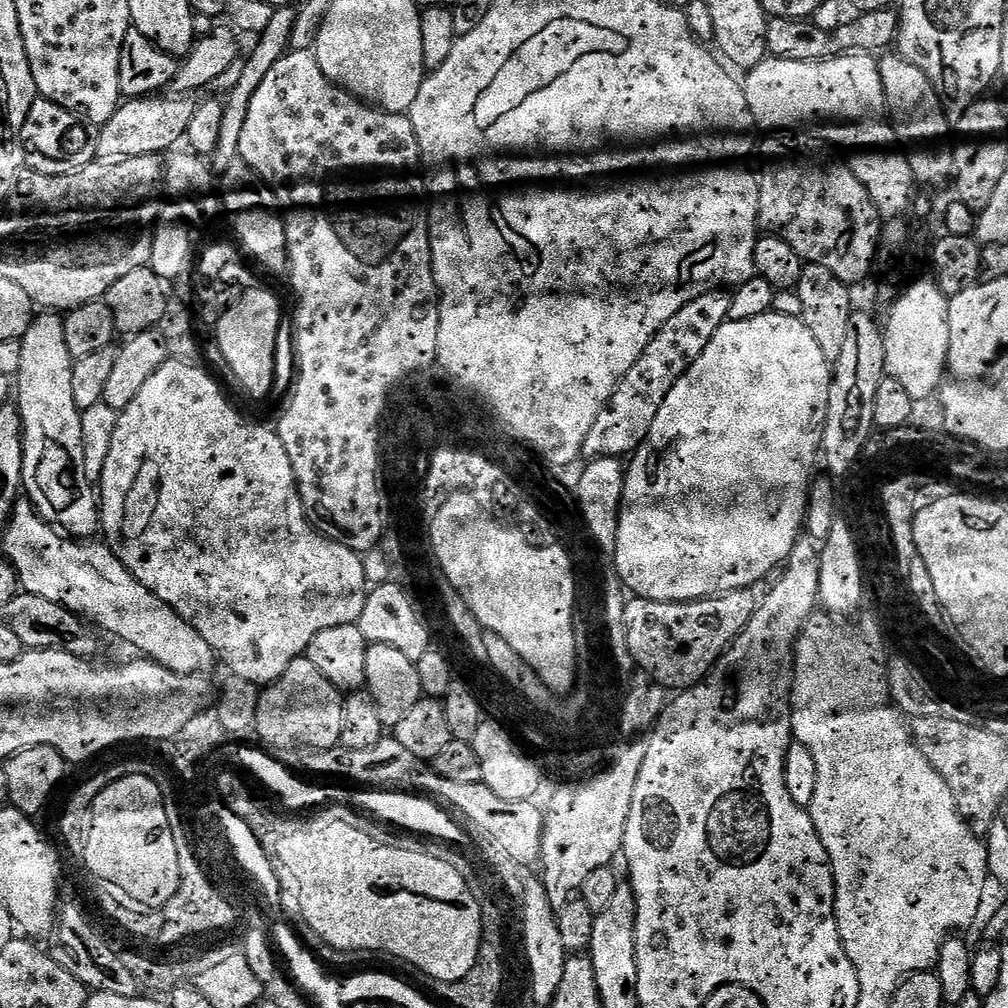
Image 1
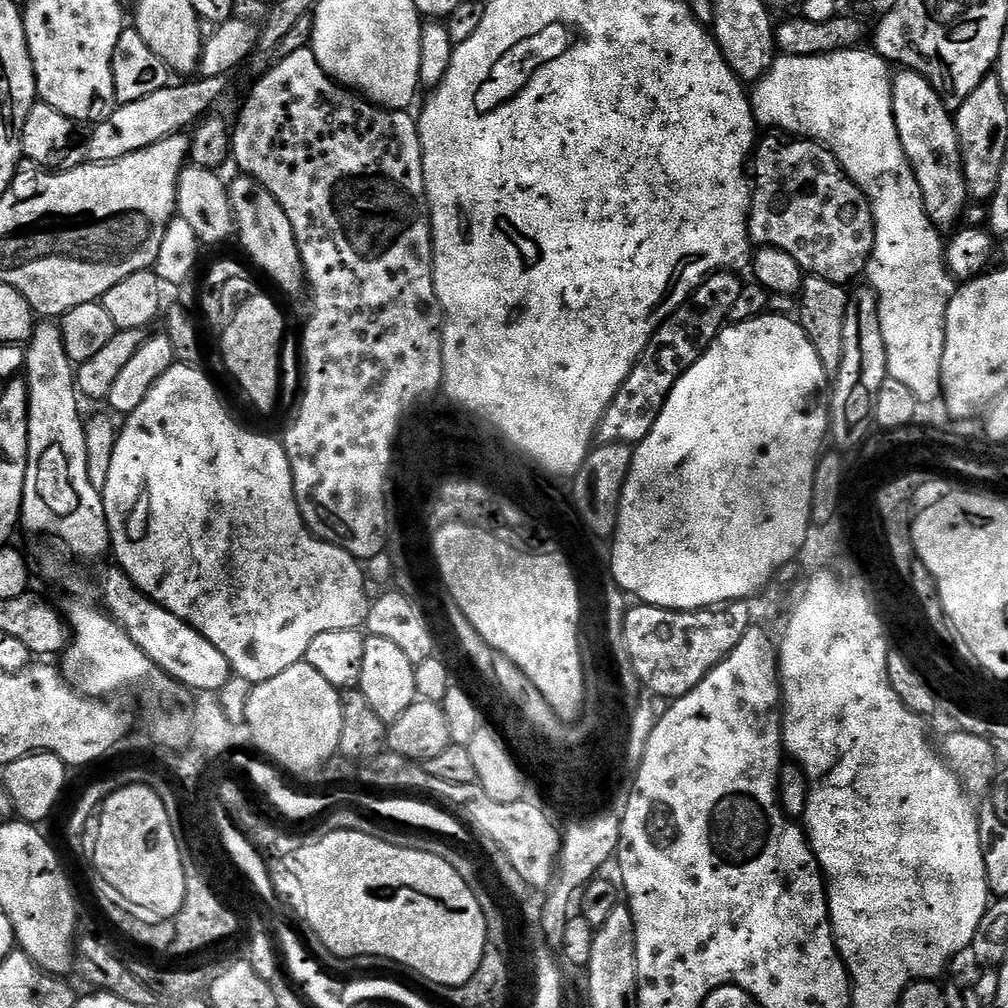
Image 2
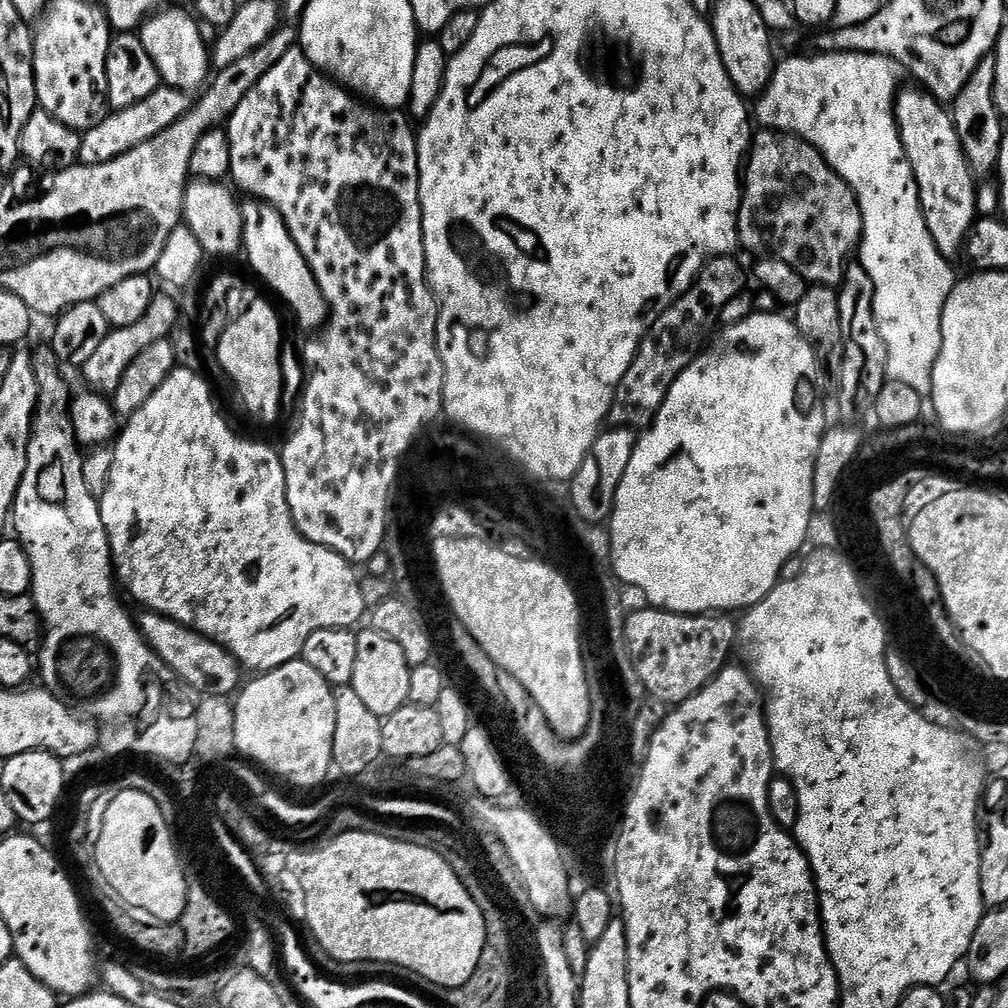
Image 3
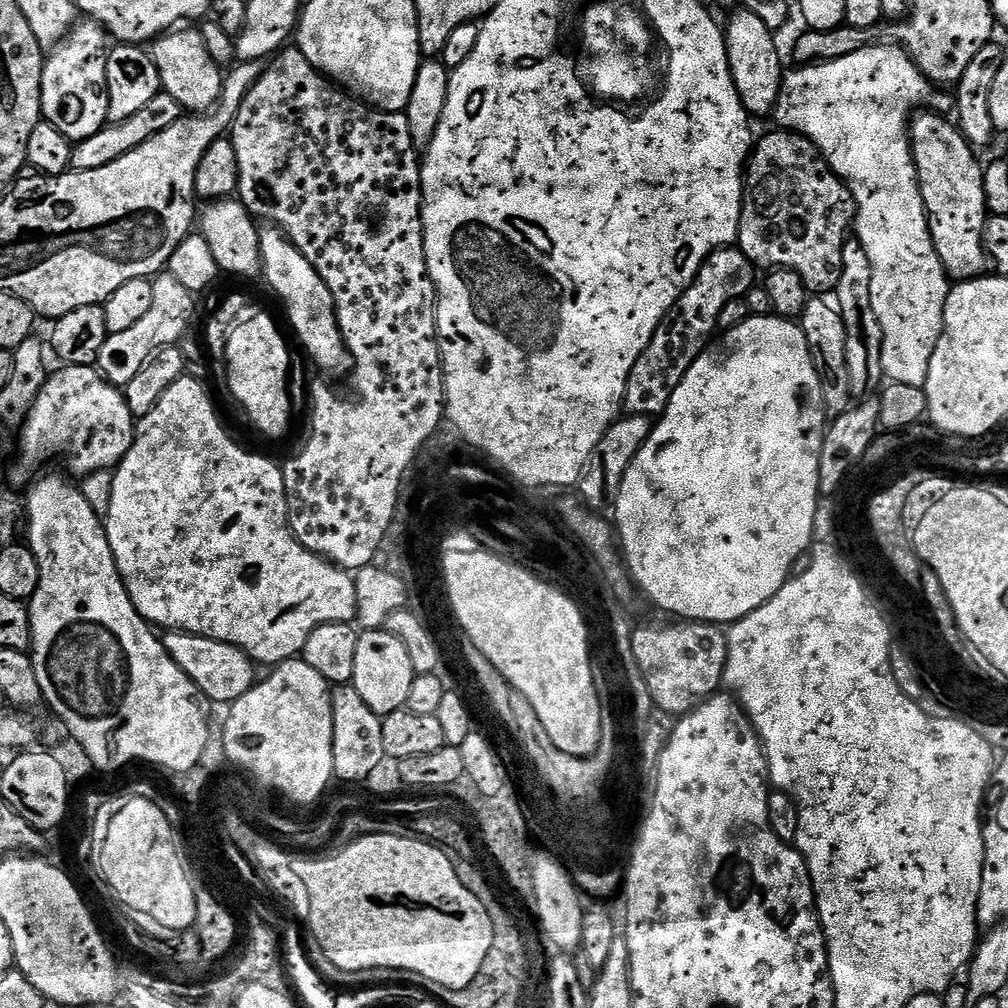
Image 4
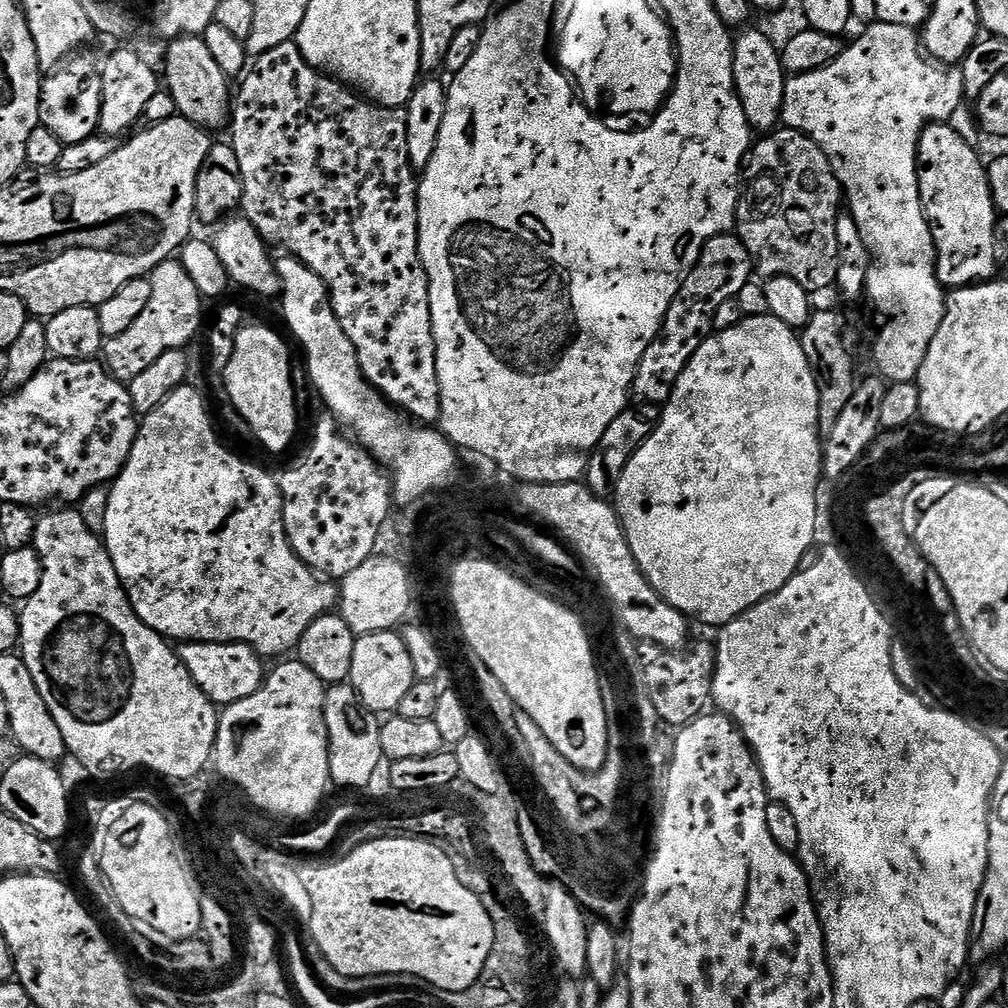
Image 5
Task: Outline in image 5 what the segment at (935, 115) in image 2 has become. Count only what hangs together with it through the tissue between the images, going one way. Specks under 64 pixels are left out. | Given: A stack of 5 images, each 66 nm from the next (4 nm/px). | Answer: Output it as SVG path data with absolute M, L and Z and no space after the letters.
M951 123L930 124L920 136L916 162L920 170L920 201L924 216L932 225L936 247L936 277L945 290L970 288L997 279L998 211L992 201L985 161L952 129Z

